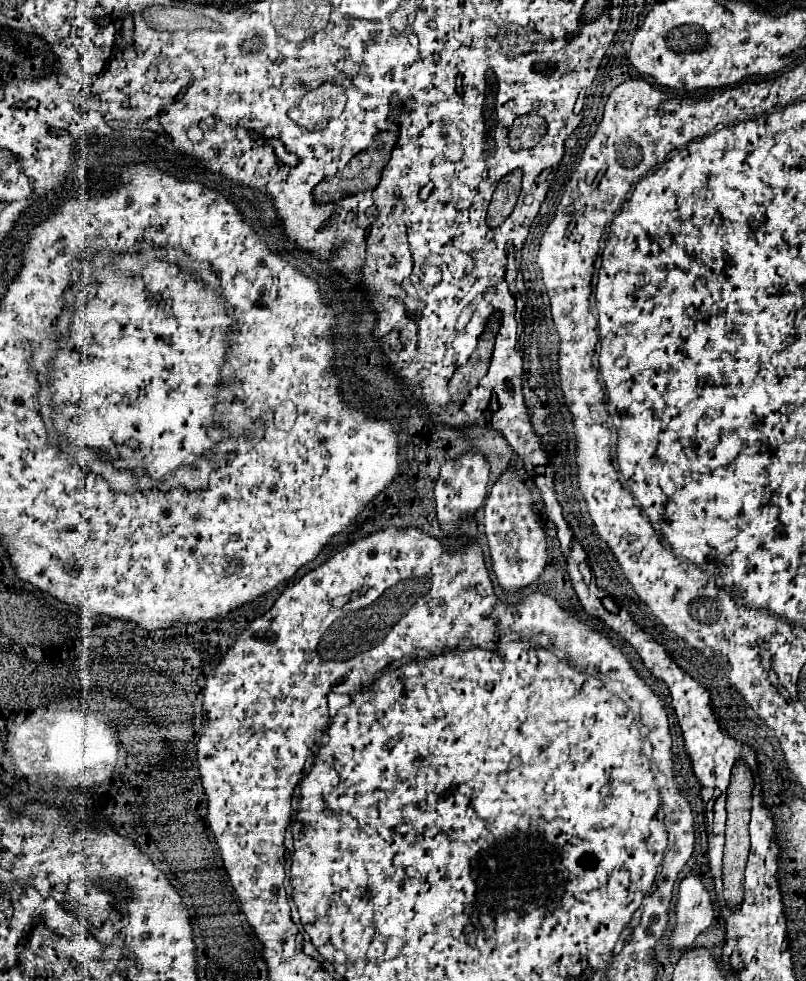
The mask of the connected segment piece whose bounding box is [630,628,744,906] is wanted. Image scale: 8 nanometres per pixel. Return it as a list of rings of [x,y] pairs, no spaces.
[[[638,628],[638,636],[634,636],[630,642],[638,640],[638,652],[644,660],[654,660],[654,664],[664,664],[664,666],[648,666],[652,670],[652,674],[660,680],[664,680],[672,692],[672,704],[676,710],[676,716],[680,720],[682,732],[684,732],[684,742],[686,742],[686,750],[690,754],[690,760],[694,764],[694,774],[702,784],[702,800],[706,806],[706,818],[710,820],[708,826],[708,862],[710,862],[710,874],[714,878],[716,884],[716,894],[722,906],[722,892],[720,892],[720,866],[722,866],[722,852],[724,852],[724,822],[726,822],[726,788],[728,788],[728,778],[730,778],[730,768],[734,766],[734,762],[741,759],[744,754],[744,748],[740,748],[738,744],[734,744],[732,736],[726,730],[718,730],[718,724],[714,724],[714,716],[710,716],[710,704],[706,704],[706,692],[702,692],[702,688],[698,688],[698,684],[694,684],[694,678],[690,674],[686,674],[682,668],[676,668],[670,654],[664,650],[664,646],[660,646],[658,642],[654,642],[648,636],[648,642],[644,638],[640,638],[640,634],[644,634]]]

